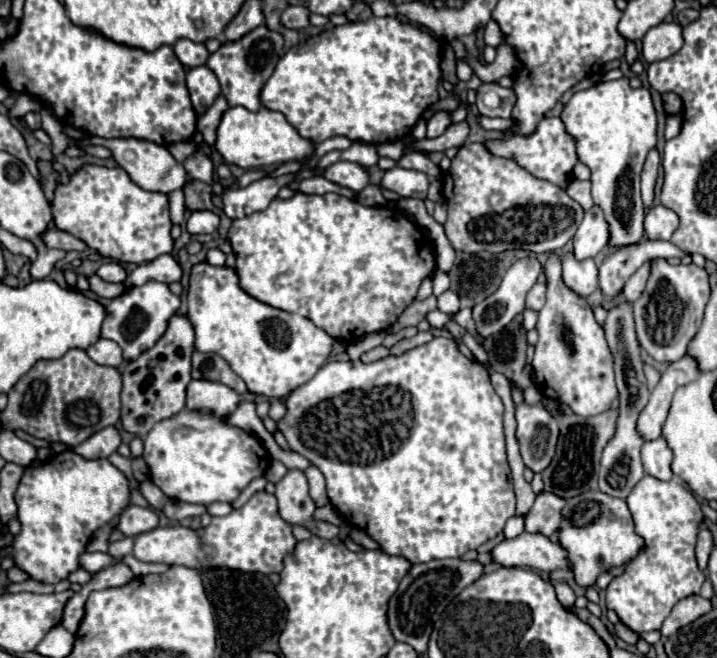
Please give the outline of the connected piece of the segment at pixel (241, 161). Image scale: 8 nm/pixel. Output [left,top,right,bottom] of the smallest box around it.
[217,108,315,168]

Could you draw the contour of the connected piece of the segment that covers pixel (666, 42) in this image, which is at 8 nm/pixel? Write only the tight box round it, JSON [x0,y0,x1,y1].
[643,22,683,64]

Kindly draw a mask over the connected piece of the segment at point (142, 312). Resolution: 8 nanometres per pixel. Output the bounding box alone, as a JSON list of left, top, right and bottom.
[101,280,179,360]

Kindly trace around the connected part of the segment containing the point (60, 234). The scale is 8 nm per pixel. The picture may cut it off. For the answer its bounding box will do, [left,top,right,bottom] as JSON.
[43,228,87,252]

